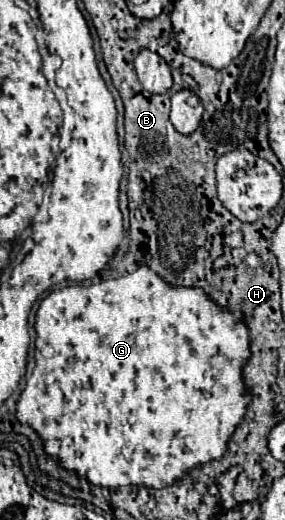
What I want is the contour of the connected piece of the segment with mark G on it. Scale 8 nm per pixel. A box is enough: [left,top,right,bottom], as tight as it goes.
[17,266,251,490]

